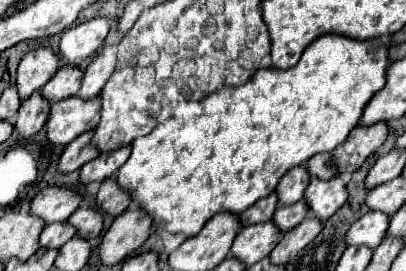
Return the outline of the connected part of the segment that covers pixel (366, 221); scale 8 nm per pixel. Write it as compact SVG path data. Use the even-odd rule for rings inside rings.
M370 210L368 214L364 214L358 222L352 224L352 230L348 230L346 234L346 244L348 246L370 246L376 248L386 230L390 226L390 216L378 210Z

